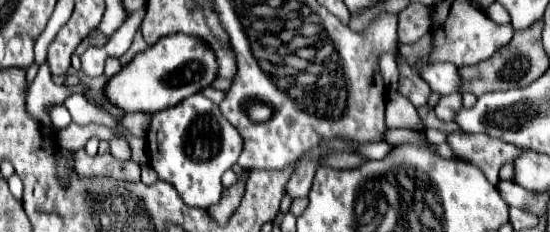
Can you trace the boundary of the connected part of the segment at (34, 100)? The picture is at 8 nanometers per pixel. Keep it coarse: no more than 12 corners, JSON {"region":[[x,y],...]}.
{"region":[[47,61],[29,87],[29,111],[37,115],[41,131],[57,131],[45,105],[63,103],[82,94],[83,84],[55,85]]}

